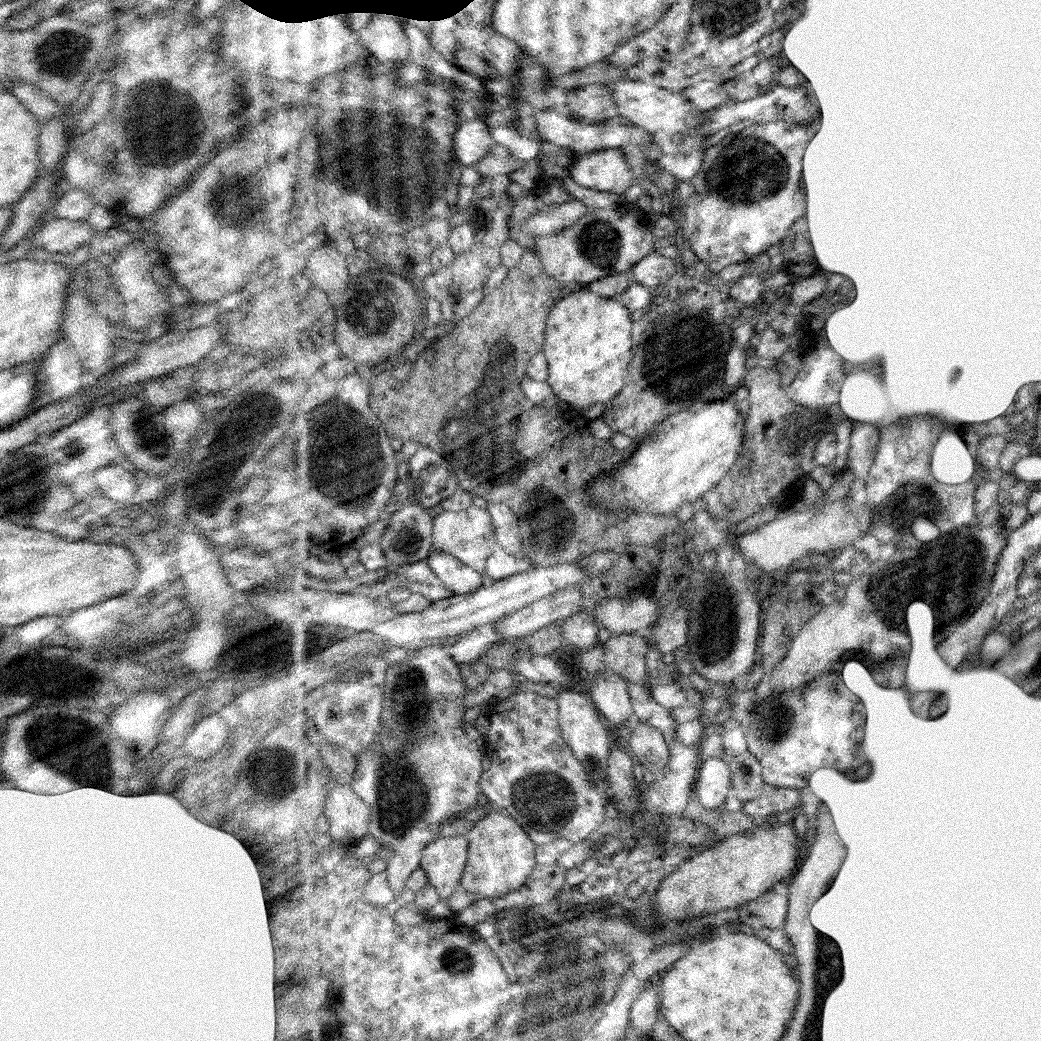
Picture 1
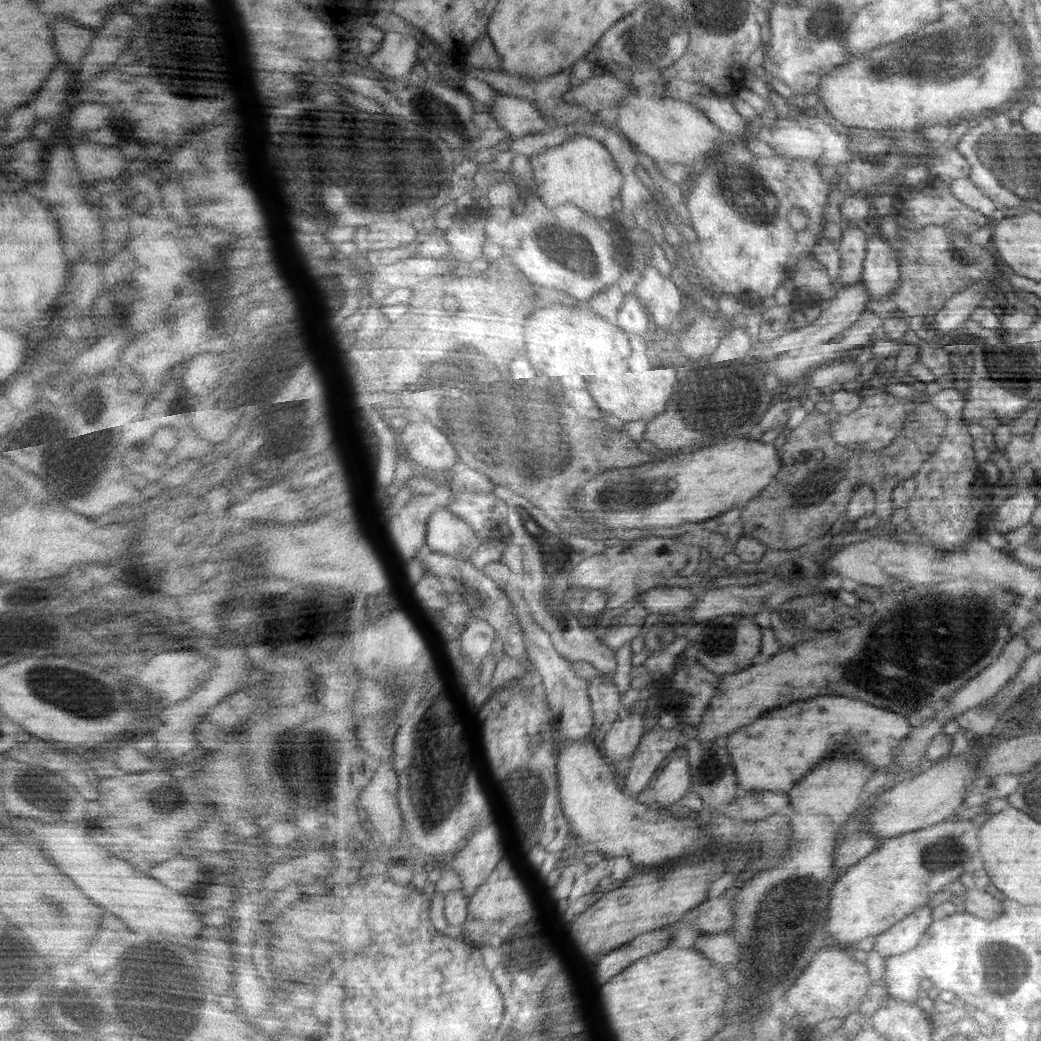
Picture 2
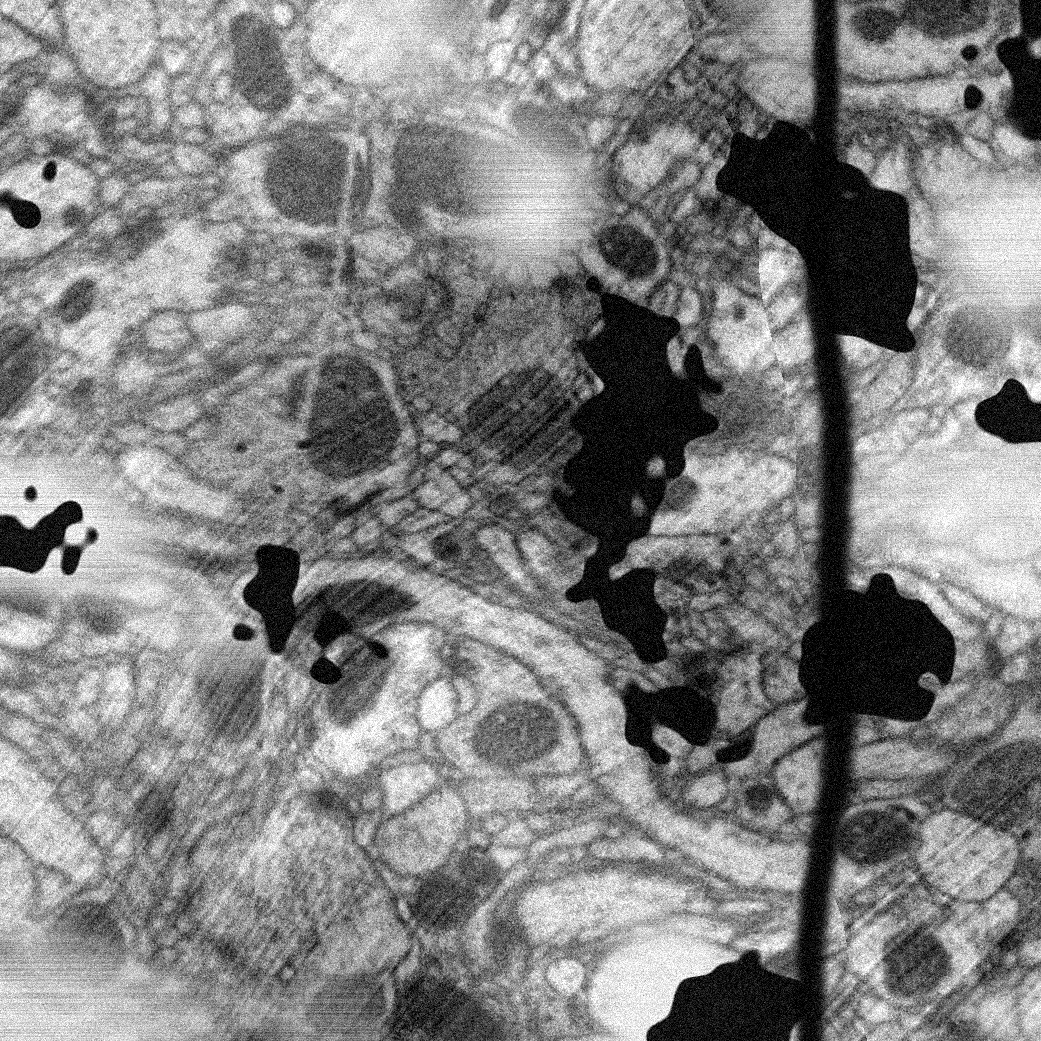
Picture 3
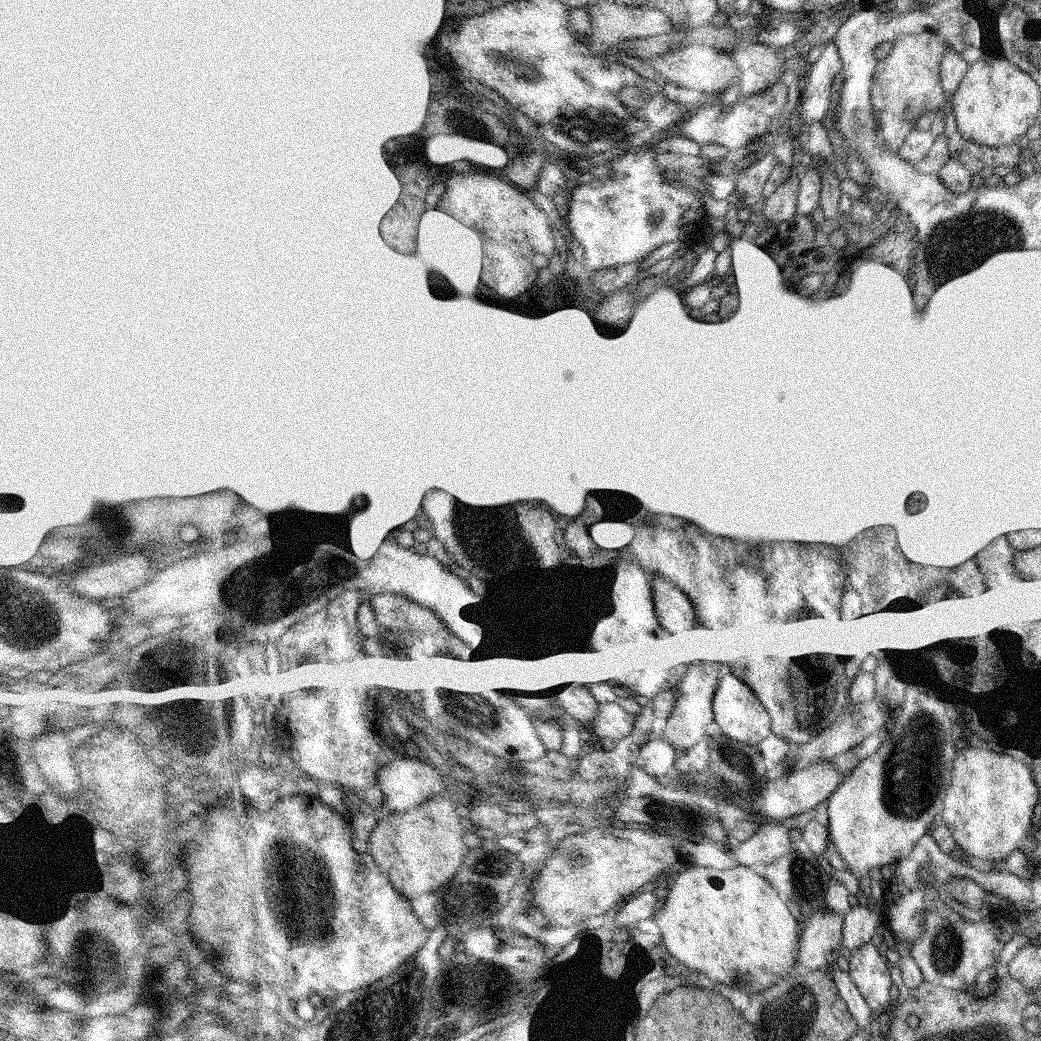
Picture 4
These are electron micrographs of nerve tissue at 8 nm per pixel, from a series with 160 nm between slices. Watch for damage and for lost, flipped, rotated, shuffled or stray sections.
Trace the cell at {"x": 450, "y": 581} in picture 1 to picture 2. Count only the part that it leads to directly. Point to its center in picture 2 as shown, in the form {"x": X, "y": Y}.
{"x": 448, "y": 535}

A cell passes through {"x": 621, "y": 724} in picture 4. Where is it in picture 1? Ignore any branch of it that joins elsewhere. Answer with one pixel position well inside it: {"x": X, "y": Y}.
{"x": 648, "y": 744}

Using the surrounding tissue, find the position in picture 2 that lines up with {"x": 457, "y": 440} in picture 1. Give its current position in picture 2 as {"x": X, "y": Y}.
{"x": 465, "y": 420}

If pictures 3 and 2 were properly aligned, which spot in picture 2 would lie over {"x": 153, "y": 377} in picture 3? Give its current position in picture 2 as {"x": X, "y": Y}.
{"x": 240, "y": 420}

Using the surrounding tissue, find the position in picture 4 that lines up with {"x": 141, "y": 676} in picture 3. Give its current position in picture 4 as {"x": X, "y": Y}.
{"x": 74, "y": 682}

